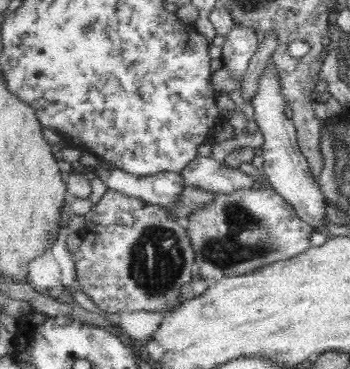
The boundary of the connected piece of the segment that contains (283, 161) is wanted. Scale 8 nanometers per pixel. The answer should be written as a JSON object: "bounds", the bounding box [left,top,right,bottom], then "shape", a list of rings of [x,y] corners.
{"bounds":[252,62,330,232],"shape":[[[271,62],[264,74],[262,74],[262,78],[260,78],[258,92],[252,102],[252,106],[255,108],[254,119],[258,122],[259,130],[263,135],[263,166],[261,170],[266,174],[266,179],[269,181],[271,188],[284,197],[284,200],[294,208],[297,216],[302,221],[308,223],[313,230],[321,232],[322,230],[326,230],[326,227],[330,224],[325,218],[328,203],[322,189],[320,189],[320,185],[318,185],[317,179],[311,173],[307,158],[299,148],[296,128],[292,121],[284,114],[285,105],[284,97],[282,97],[280,91],[281,82],[277,78],[275,70],[270,70],[270,68],[272,68]]]}

